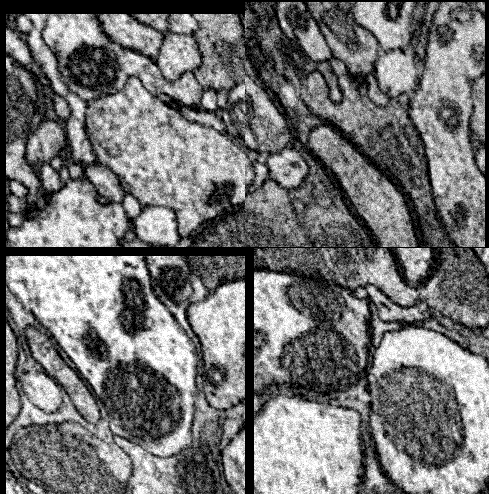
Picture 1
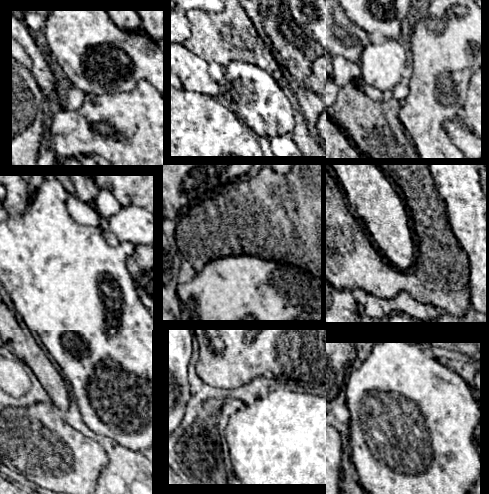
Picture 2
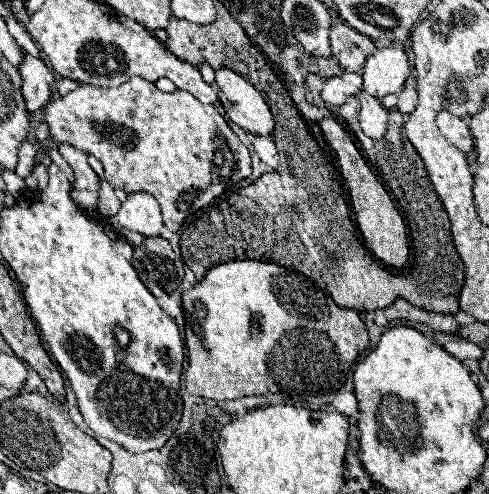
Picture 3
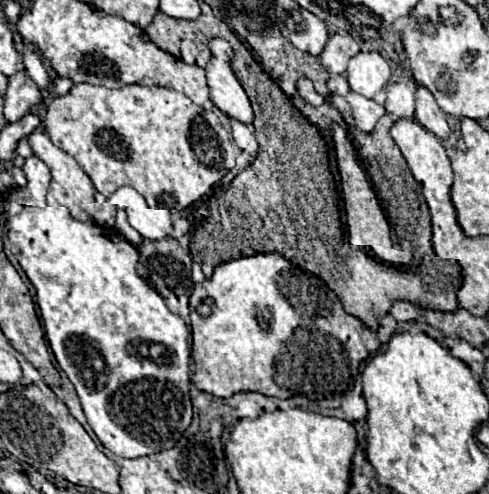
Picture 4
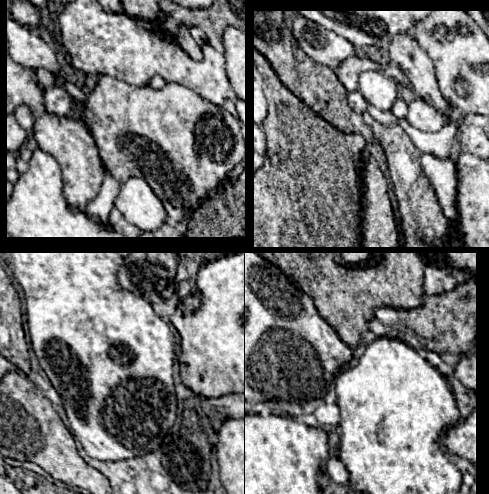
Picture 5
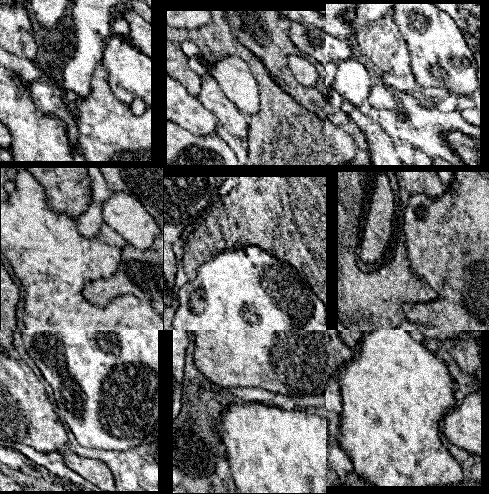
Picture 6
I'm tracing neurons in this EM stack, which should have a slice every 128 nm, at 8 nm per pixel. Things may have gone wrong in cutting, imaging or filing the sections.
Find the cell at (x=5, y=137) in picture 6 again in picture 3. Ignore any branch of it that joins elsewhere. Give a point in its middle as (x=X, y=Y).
(x=37, y=80)

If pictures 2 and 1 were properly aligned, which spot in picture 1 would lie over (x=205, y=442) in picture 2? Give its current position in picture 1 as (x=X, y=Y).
(x=204, y=462)

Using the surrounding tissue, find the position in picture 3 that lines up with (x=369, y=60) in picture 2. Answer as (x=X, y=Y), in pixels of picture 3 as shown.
(x=378, y=67)

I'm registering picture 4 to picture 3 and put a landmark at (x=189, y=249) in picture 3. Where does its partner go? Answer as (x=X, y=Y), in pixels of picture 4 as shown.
(x=199, y=251)

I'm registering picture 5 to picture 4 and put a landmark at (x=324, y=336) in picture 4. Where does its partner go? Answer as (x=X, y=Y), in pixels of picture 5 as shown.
(x=300, y=340)

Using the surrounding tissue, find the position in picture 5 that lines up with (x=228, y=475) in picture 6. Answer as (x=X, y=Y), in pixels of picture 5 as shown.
(x=218, y=482)

